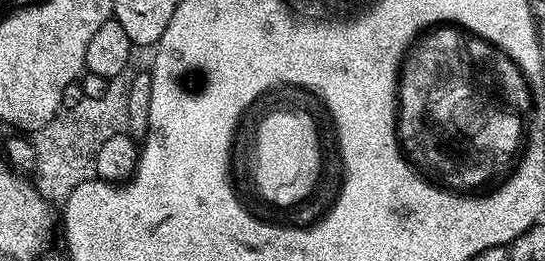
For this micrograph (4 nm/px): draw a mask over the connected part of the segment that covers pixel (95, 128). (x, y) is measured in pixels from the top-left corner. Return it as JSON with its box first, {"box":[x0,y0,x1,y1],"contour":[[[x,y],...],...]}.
{"box":[30,70,131,205],"contour":[[[130,70],[121,72],[117,77],[108,80],[106,91],[101,98],[88,100],[88,103],[84,102],[74,109],[63,111],[49,125],[32,132],[30,142],[34,147],[36,159],[33,171],[38,175],[35,184],[49,203],[53,205],[66,203],[69,194],[73,193],[77,185],[96,176],[95,148],[102,140],[103,126],[112,117],[118,114],[120,116],[126,108],[131,76]]]}

